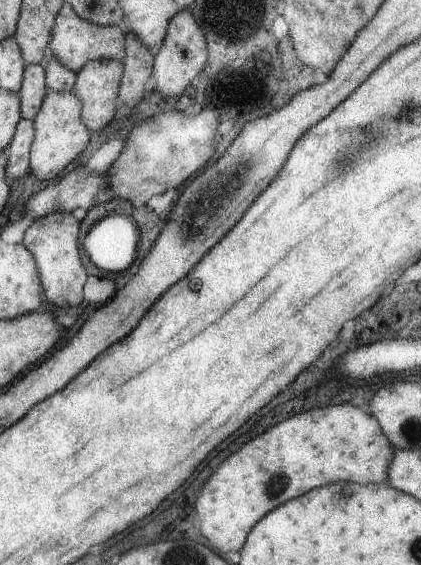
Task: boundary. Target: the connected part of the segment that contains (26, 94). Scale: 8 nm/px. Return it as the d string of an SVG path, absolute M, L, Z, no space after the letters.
M27 64L22 86L18 91L22 117L34 120L48 93L46 69L41 64Z

